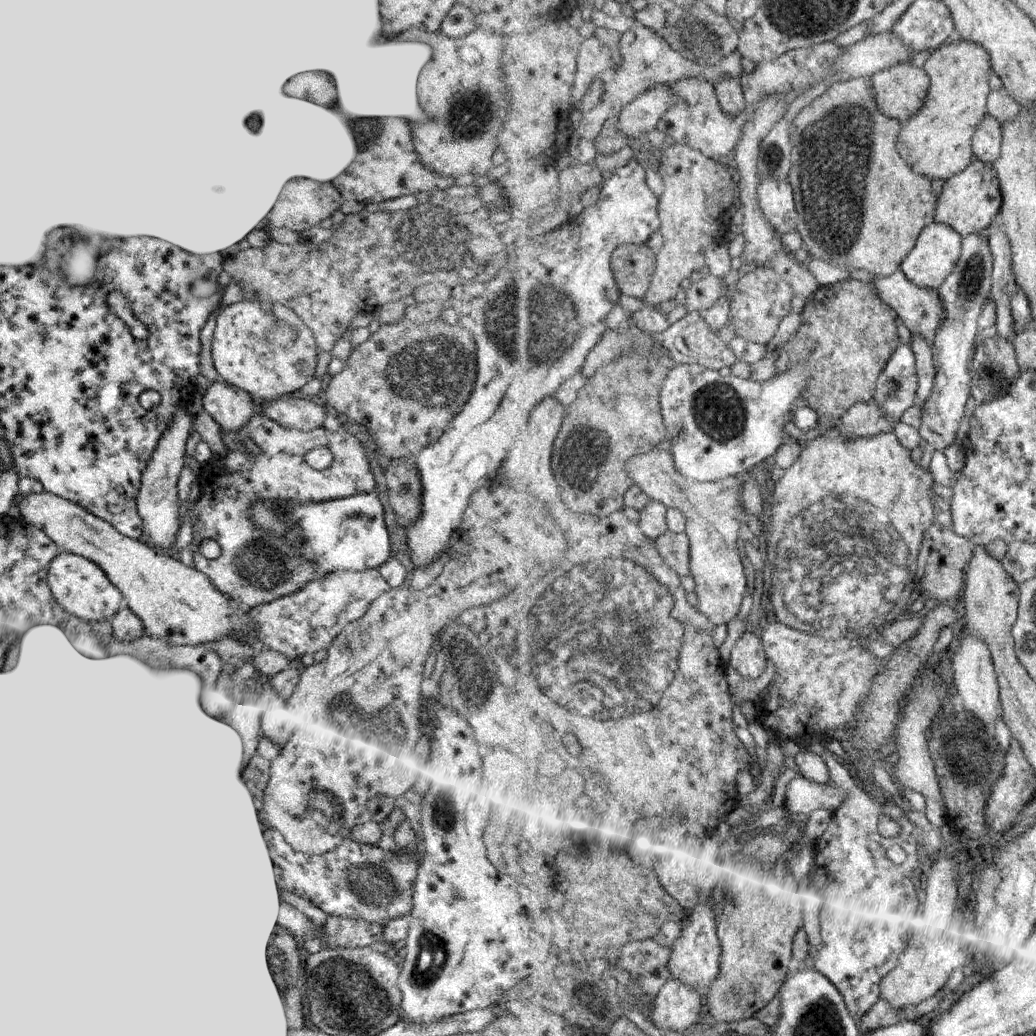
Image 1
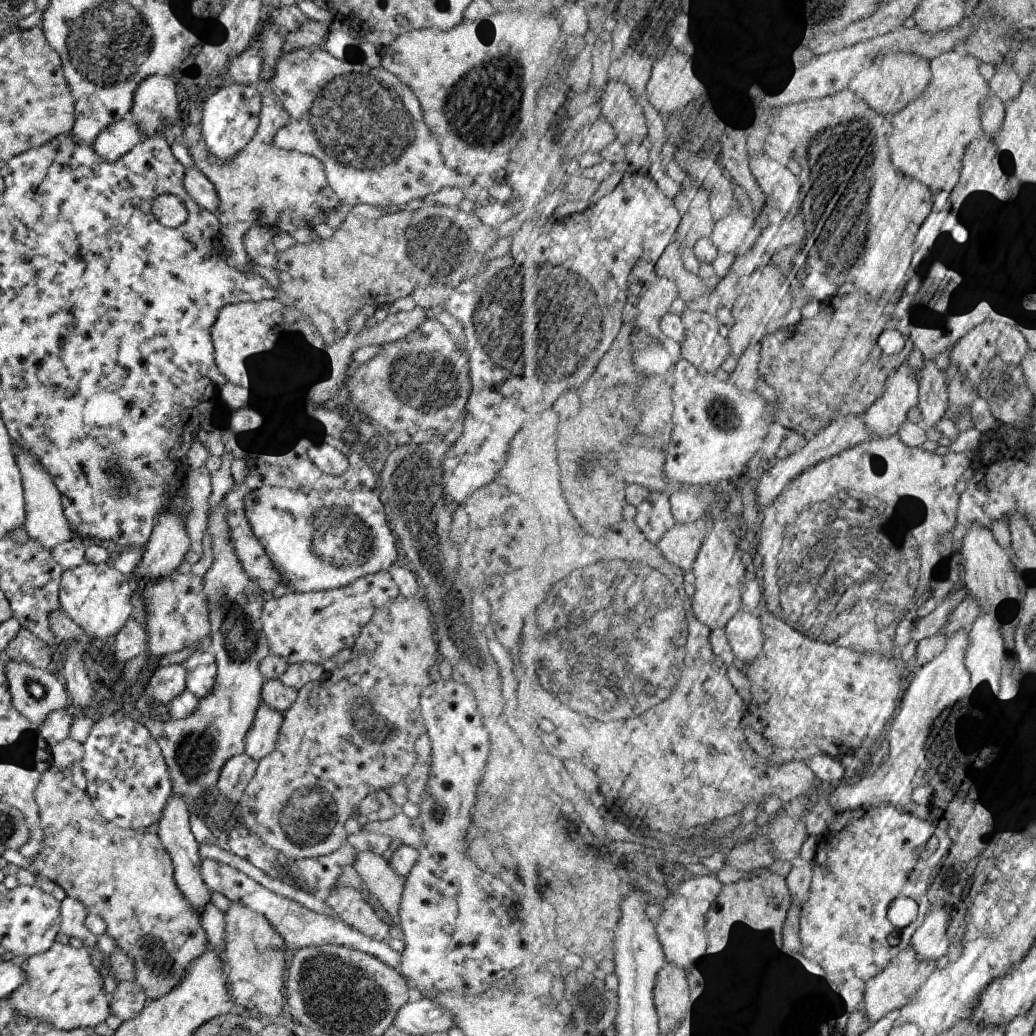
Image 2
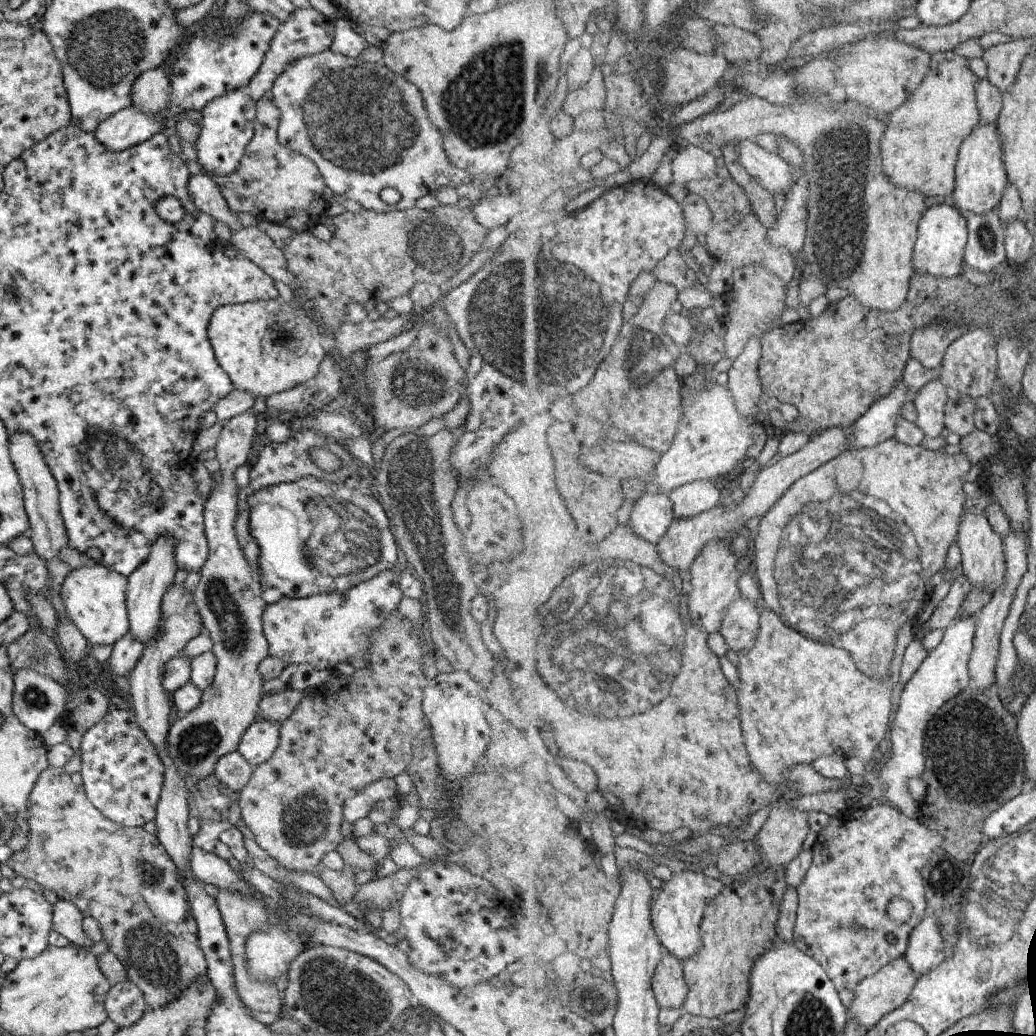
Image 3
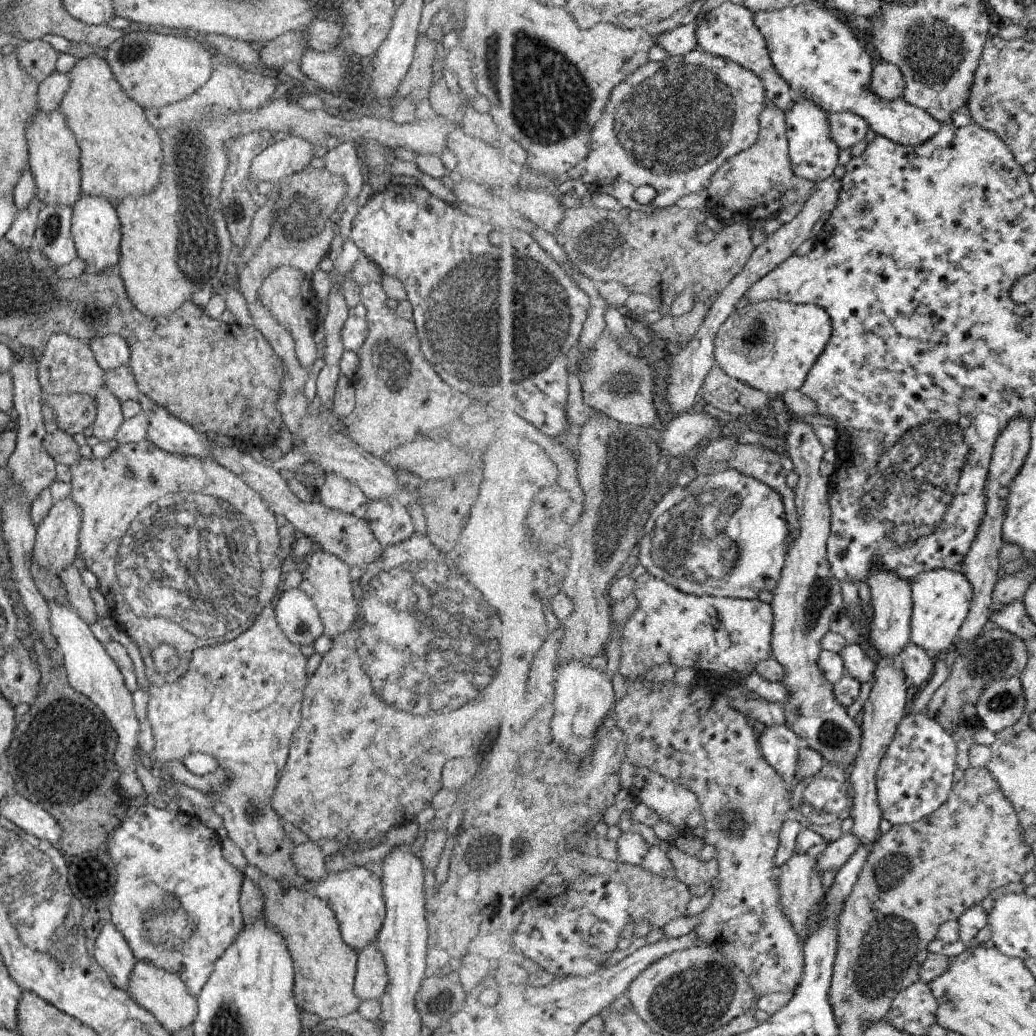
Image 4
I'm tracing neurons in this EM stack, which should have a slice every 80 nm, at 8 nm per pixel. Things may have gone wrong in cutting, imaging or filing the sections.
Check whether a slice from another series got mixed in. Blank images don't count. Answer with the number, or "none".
none

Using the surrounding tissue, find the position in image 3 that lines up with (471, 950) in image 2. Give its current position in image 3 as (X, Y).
(471, 950)

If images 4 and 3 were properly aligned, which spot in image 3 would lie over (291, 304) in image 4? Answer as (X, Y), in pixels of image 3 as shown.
(744, 304)

